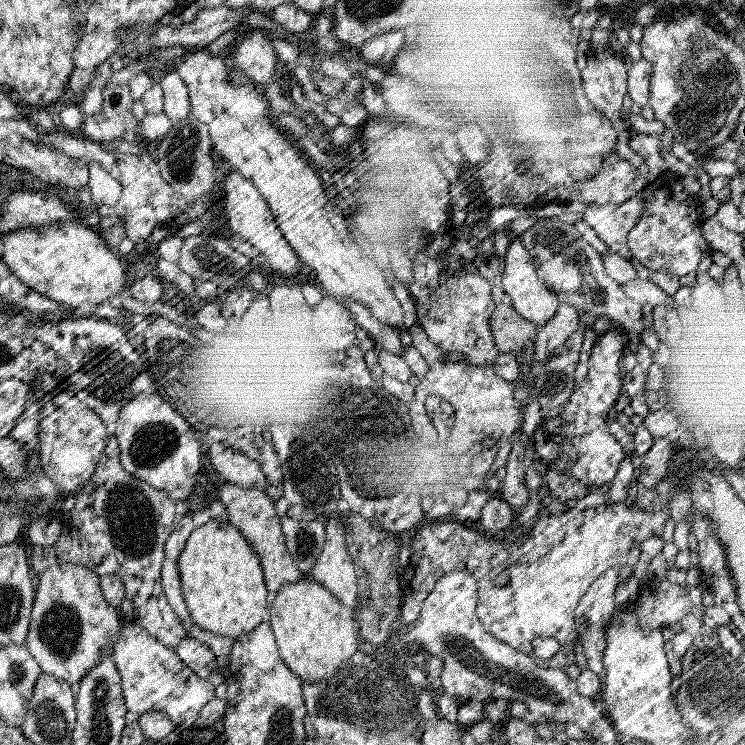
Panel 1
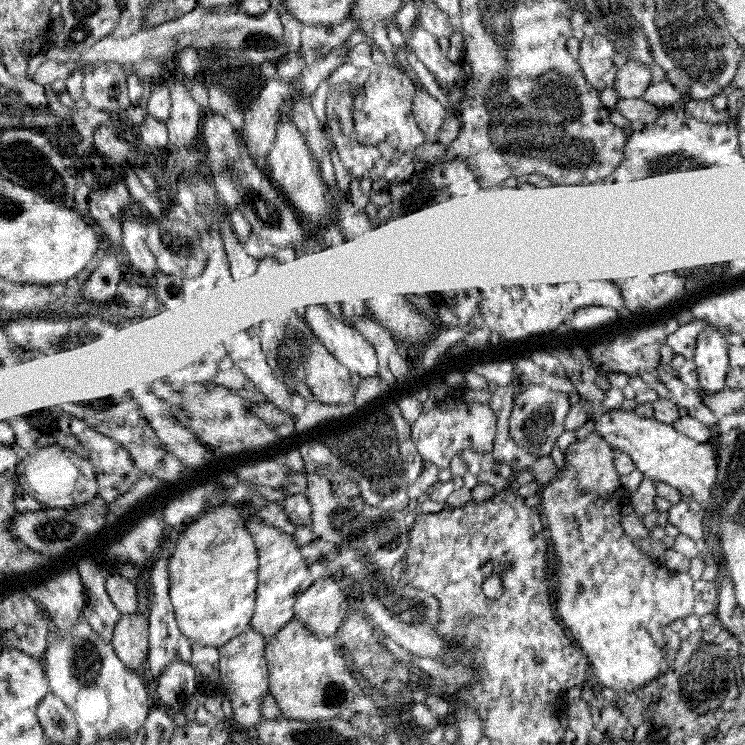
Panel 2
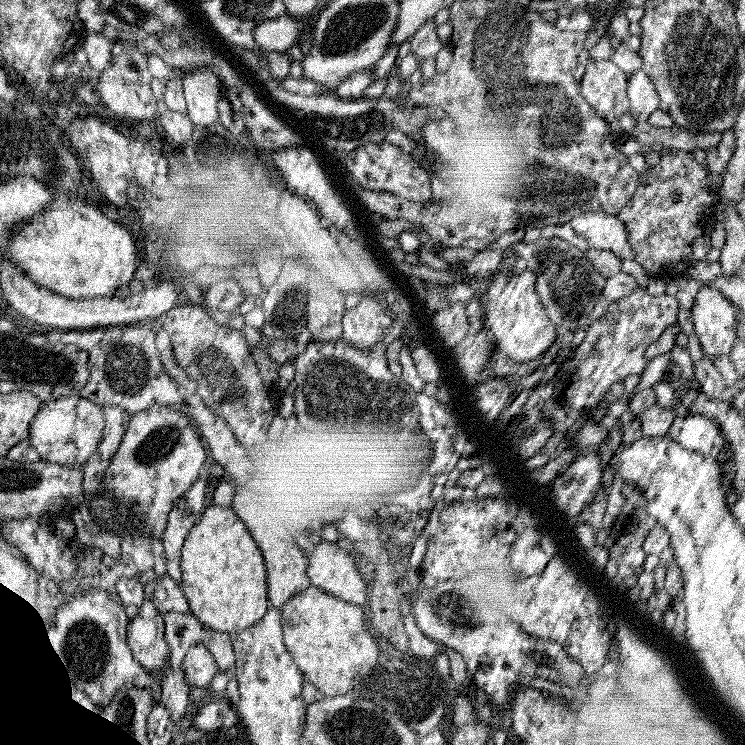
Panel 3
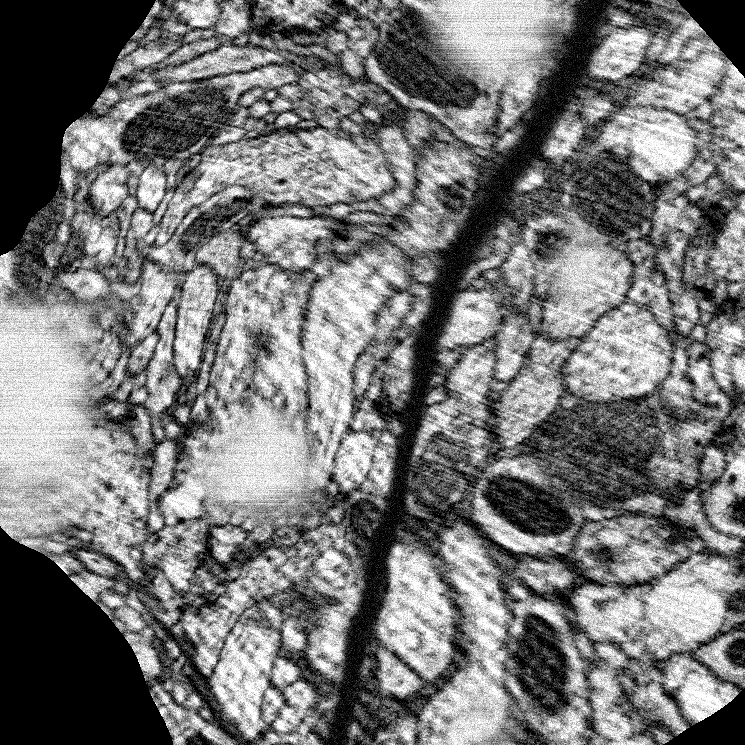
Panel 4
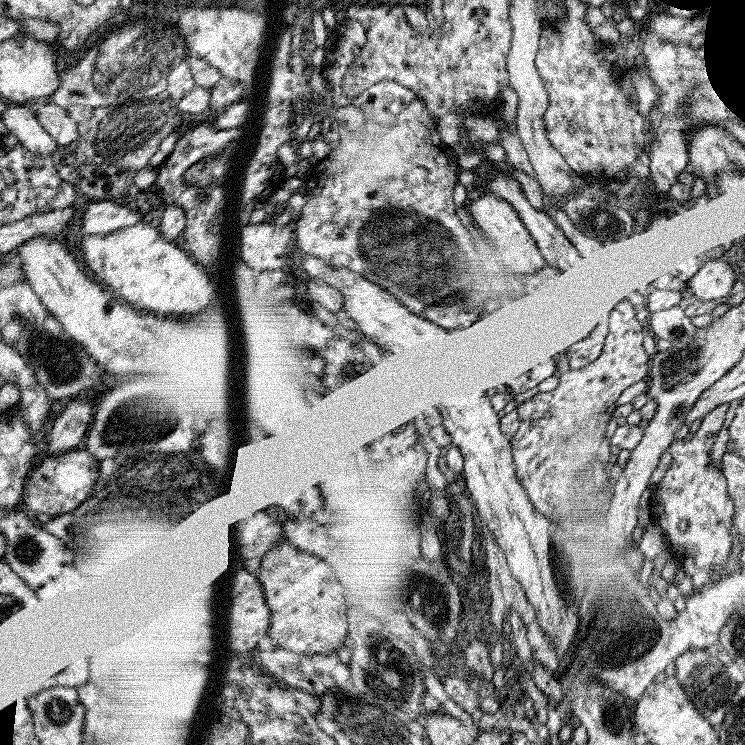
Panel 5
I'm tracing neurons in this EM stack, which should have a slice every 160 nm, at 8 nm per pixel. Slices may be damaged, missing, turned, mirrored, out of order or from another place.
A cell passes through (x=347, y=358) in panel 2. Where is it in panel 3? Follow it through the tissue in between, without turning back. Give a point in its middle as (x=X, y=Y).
(x=298, y=219)

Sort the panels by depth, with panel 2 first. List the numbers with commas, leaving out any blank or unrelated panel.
2, 3, 1, 4, 5

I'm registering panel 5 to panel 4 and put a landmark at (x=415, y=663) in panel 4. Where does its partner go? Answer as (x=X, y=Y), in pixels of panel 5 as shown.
(x=92, y=232)

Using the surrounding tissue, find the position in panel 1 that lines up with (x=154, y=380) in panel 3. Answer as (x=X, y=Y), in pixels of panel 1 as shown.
(x=136, y=381)

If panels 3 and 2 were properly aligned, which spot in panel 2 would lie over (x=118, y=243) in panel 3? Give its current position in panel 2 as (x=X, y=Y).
(x=90, y=239)

